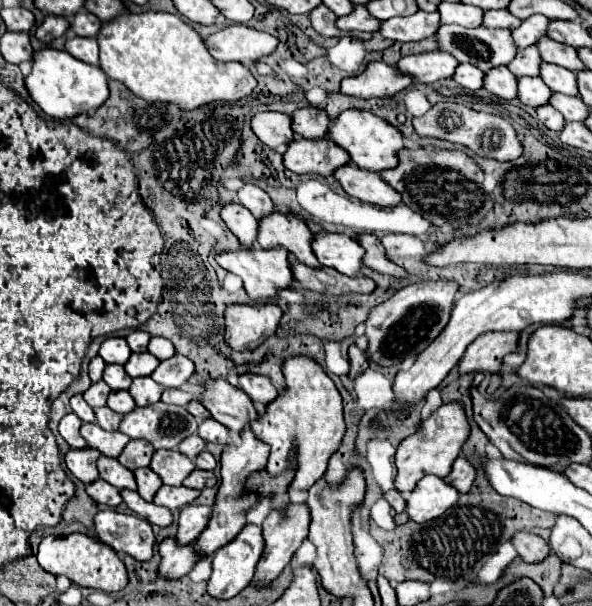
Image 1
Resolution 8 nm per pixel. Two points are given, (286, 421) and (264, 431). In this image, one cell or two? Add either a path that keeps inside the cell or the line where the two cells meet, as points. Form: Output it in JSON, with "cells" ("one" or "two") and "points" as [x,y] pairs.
{"cells":"one","points":[[272,432]]}

